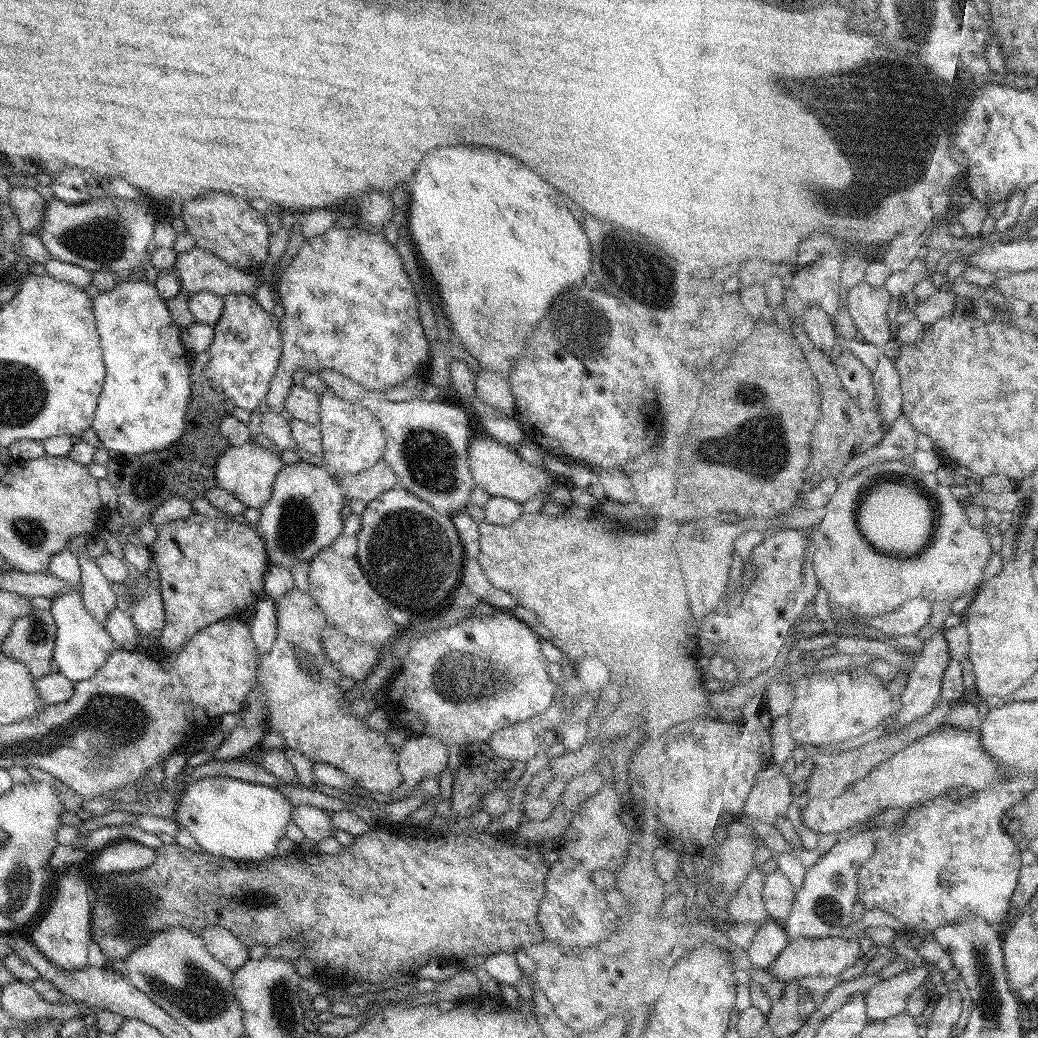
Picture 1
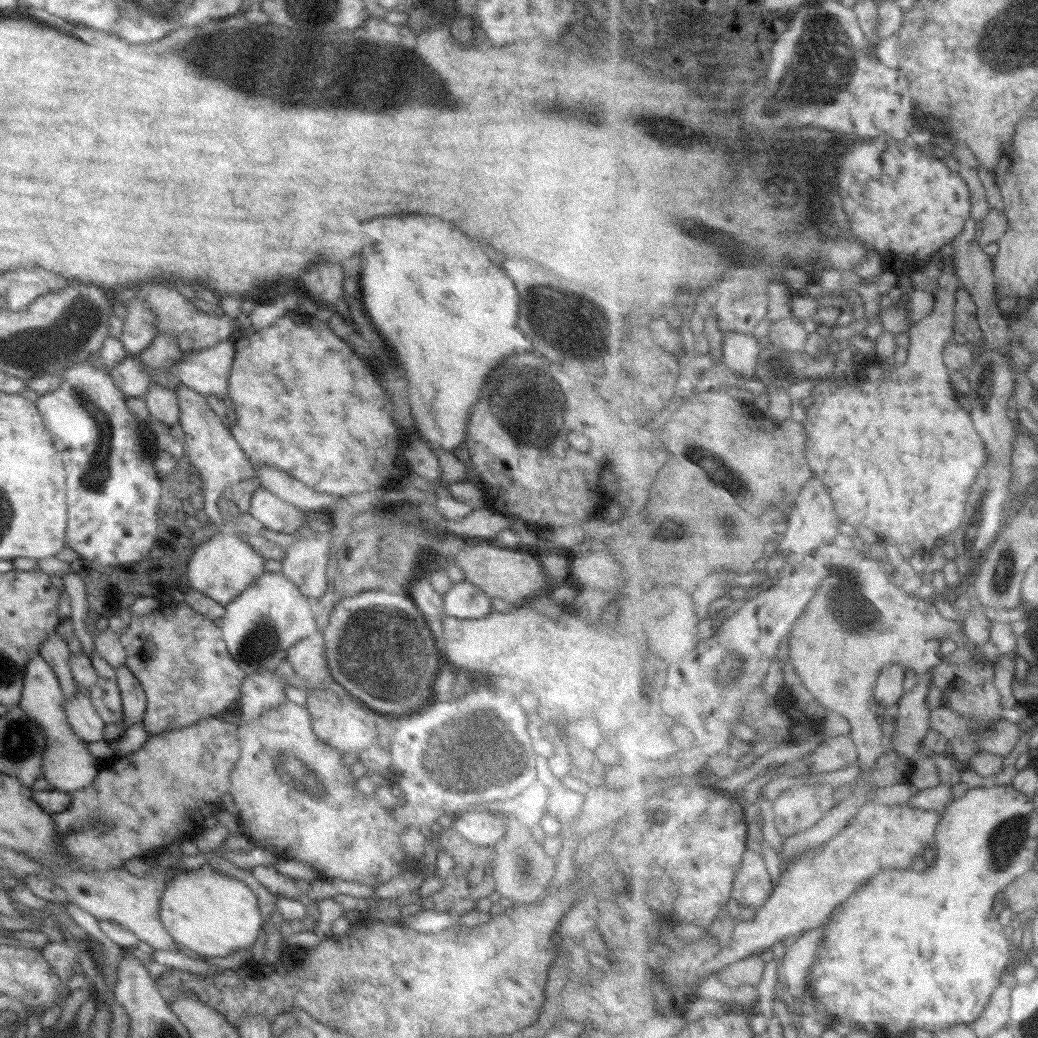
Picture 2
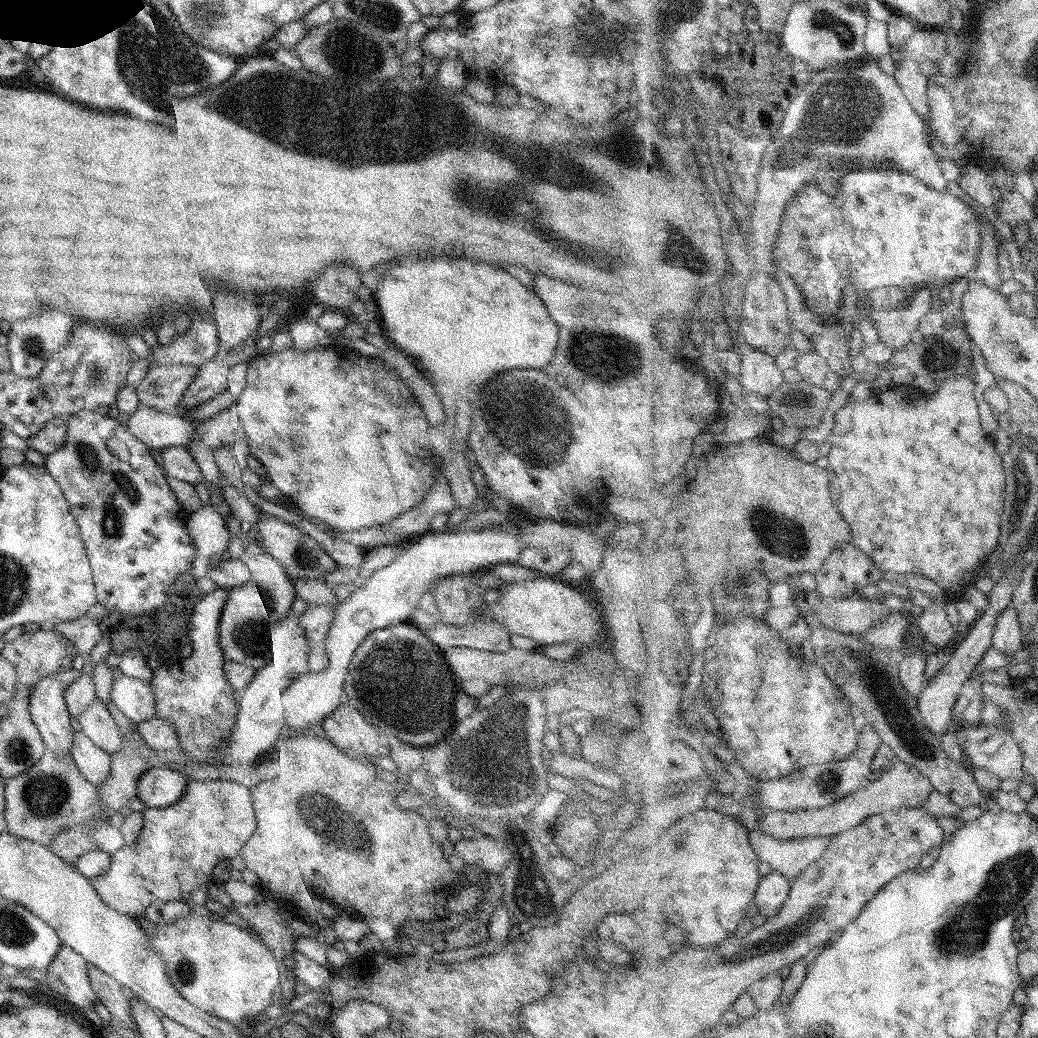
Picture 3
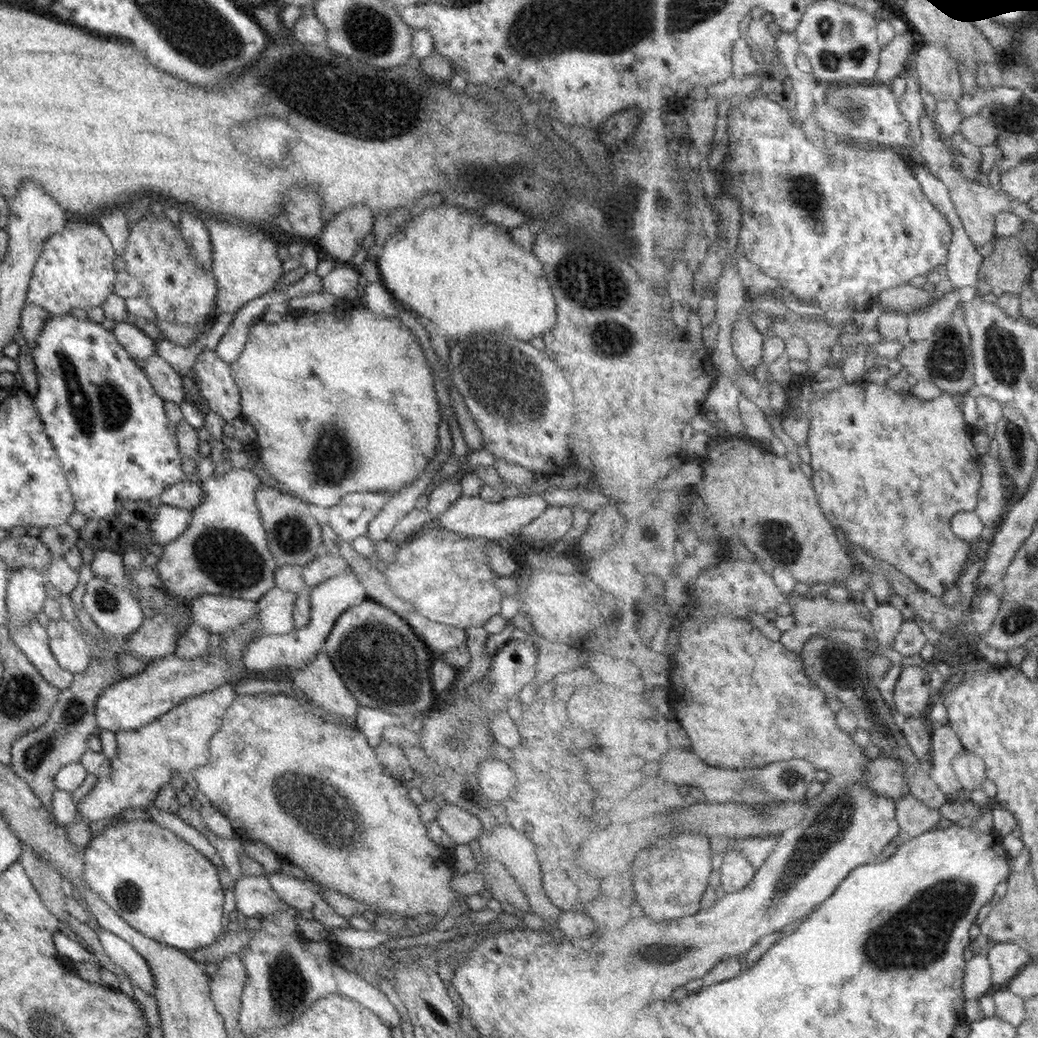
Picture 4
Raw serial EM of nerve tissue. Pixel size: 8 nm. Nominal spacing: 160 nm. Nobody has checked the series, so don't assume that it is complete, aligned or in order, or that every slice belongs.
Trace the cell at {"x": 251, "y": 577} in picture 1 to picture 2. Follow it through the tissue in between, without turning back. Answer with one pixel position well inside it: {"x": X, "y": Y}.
{"x": 182, "y": 663}

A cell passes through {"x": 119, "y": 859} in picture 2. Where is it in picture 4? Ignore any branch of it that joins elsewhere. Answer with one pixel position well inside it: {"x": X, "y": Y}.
{"x": 176, "y": 743}

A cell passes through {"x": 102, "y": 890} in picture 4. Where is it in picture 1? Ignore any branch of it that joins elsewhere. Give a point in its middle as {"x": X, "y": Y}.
{"x": 243, "y": 821}

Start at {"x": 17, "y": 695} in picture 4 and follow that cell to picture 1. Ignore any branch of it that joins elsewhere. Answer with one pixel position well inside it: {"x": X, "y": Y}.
{"x": 31, "y": 641}

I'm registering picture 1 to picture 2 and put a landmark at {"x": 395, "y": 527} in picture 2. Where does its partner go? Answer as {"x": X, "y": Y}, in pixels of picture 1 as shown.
{"x": 431, "y": 435}

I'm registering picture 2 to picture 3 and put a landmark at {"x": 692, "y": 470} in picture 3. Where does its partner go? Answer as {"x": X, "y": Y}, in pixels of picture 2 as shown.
{"x": 658, "y": 428}

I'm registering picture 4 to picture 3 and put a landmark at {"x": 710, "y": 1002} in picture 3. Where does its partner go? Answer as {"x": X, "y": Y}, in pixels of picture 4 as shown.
{"x": 665, "y": 991}

